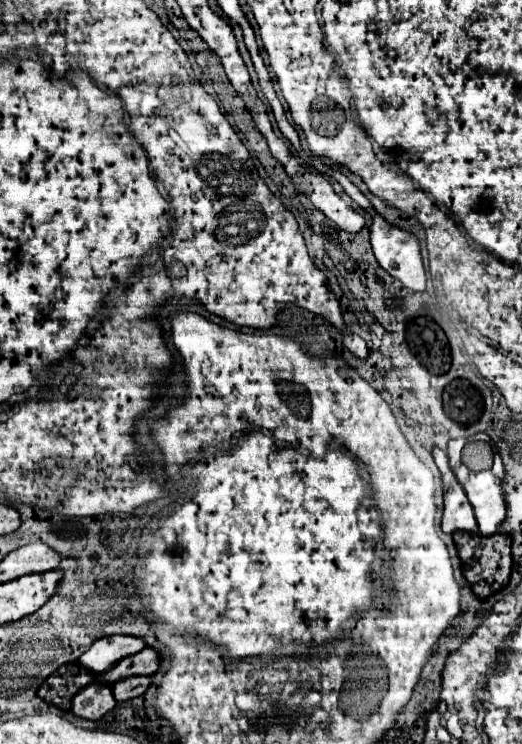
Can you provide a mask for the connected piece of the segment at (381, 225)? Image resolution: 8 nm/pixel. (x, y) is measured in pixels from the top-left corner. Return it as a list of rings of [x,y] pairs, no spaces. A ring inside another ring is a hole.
[[[368,209],[374,223],[370,227],[370,243],[372,243],[372,249],[374,249],[374,255],[380,263],[380,267],[390,273],[392,277],[400,279],[408,289],[412,291],[424,291],[426,289],[426,271],[424,271],[424,265],[422,265],[422,257],[420,257],[420,245],[418,245],[418,239],[406,231],[406,229],[398,229],[398,227],[392,227],[390,223],[384,221],[382,215],[378,215],[374,209]]]

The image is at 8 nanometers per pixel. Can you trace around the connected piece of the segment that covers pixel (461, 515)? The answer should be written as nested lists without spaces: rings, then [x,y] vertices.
[[[434,449],[434,461],[442,473],[442,487],[444,487],[444,517],[442,517],[442,531],[444,533],[454,533],[454,531],[468,531],[468,533],[476,533],[478,525],[476,525],[476,517],[474,517],[474,509],[462,489],[462,485],[458,483],[458,479],[454,477],[450,465],[448,465],[448,457],[442,449]]]

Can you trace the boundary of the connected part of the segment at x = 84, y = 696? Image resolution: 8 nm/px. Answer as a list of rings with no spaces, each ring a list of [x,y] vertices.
[[[92,681],[84,691],[80,691],[72,701],[72,713],[82,719],[98,721],[102,719],[112,707],[116,699],[112,695],[112,687],[102,681]]]

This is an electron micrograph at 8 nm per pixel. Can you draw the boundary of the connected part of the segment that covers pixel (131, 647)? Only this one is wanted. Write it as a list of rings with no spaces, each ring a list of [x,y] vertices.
[[[112,635],[94,641],[94,645],[80,657],[80,663],[94,673],[106,673],[120,659],[134,655],[146,647],[144,639],[130,635]]]

